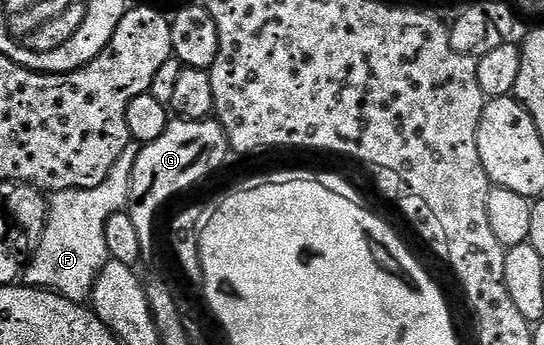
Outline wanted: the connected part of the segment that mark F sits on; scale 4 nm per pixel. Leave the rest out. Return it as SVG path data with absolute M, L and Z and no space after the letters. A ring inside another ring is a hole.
M130 139L127 150L119 154L119 162L111 166L111 174L107 174L99 186L72 188L48 197L43 238L23 269L23 280L28 287L44 288L78 302L90 299L98 274L110 260L107 218L128 209L129 183L142 147L138 140Z

